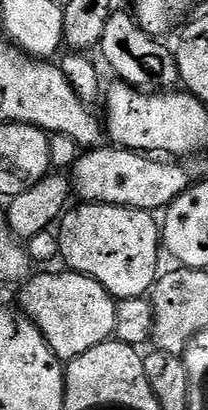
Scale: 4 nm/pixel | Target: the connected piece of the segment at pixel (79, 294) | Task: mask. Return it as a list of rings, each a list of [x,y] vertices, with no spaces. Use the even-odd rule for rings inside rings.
[[[39,271],[22,286],[22,312],[31,318],[55,356],[66,363],[115,336],[116,298],[101,283],[80,273]]]

